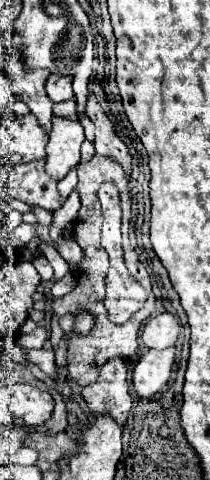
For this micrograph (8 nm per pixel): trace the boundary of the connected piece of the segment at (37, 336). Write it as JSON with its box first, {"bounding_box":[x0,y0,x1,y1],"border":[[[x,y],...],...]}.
{"bounding_box":[18,328,50,348],"border":[[[36,328],[30,334],[22,334],[18,338],[18,346],[20,348],[42,348],[48,338],[50,338],[50,334],[48,334],[46,328]]]}

